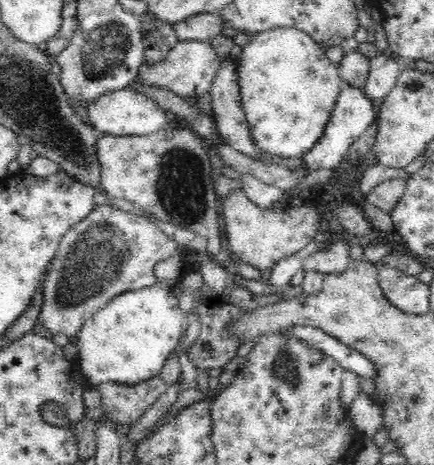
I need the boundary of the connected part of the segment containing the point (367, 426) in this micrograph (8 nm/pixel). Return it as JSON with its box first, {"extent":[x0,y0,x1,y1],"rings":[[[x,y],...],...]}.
{"extent":[349,392,382,438],"rings":[[[361,392],[349,406],[352,425],[364,436],[373,438],[382,428],[382,410],[376,406],[368,394]]]}

